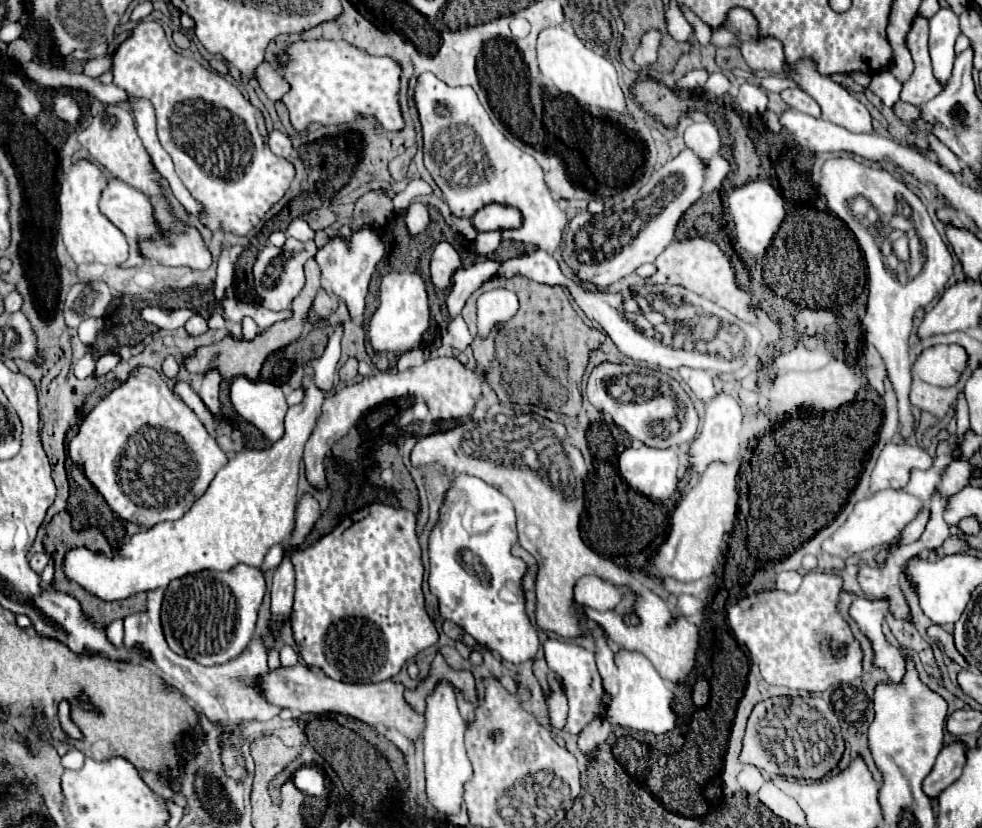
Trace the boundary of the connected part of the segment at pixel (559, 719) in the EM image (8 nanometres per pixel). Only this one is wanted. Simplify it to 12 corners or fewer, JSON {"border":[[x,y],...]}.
{"border":[[548,690],[550,724],[562,730],[568,702],[562,690]]}

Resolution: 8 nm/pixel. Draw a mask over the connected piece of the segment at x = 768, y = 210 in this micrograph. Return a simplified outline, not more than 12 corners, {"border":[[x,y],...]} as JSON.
{"border":[[768,180],[734,188],[724,202],[738,248],[762,256],[784,220]]}

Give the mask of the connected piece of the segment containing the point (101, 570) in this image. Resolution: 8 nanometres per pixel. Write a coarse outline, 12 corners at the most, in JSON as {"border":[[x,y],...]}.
{"border":[[326,392],[266,450],[230,454],[174,522],[66,576],[102,600],[200,570],[260,568],[294,528],[298,466]]}

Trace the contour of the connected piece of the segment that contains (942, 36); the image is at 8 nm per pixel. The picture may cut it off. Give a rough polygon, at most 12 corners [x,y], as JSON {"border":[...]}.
{"border":[[940,8],[930,18],[930,58],[942,84],[952,76],[958,16]]}

